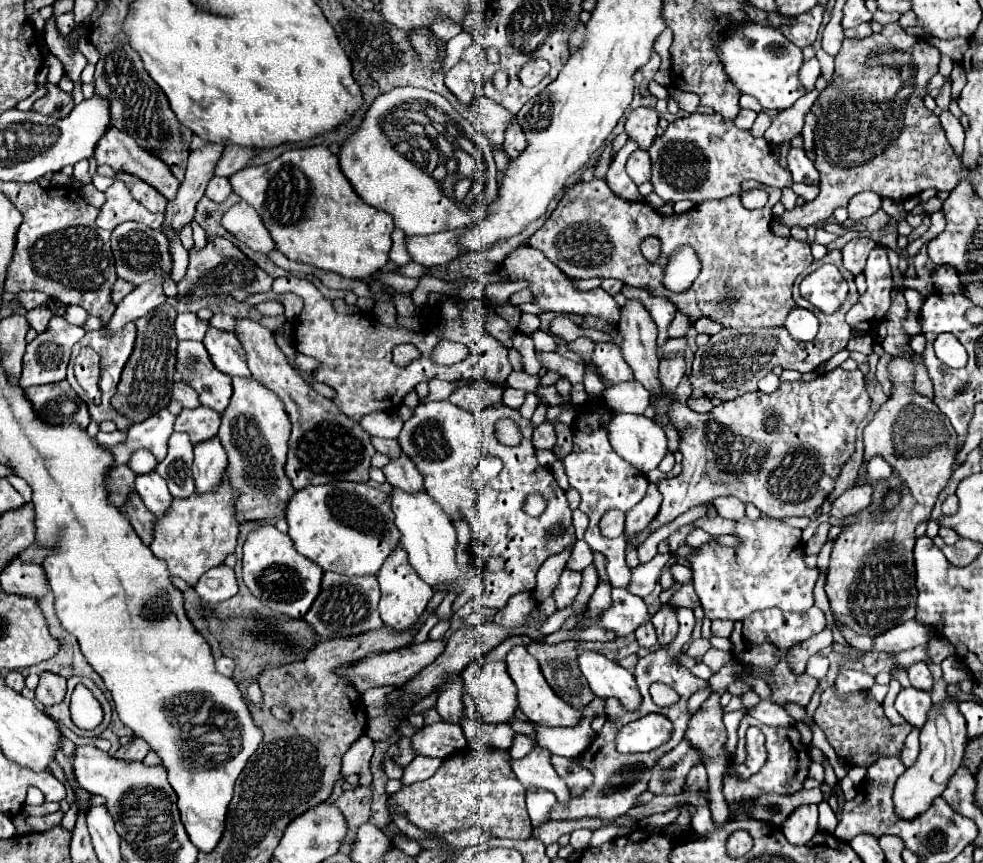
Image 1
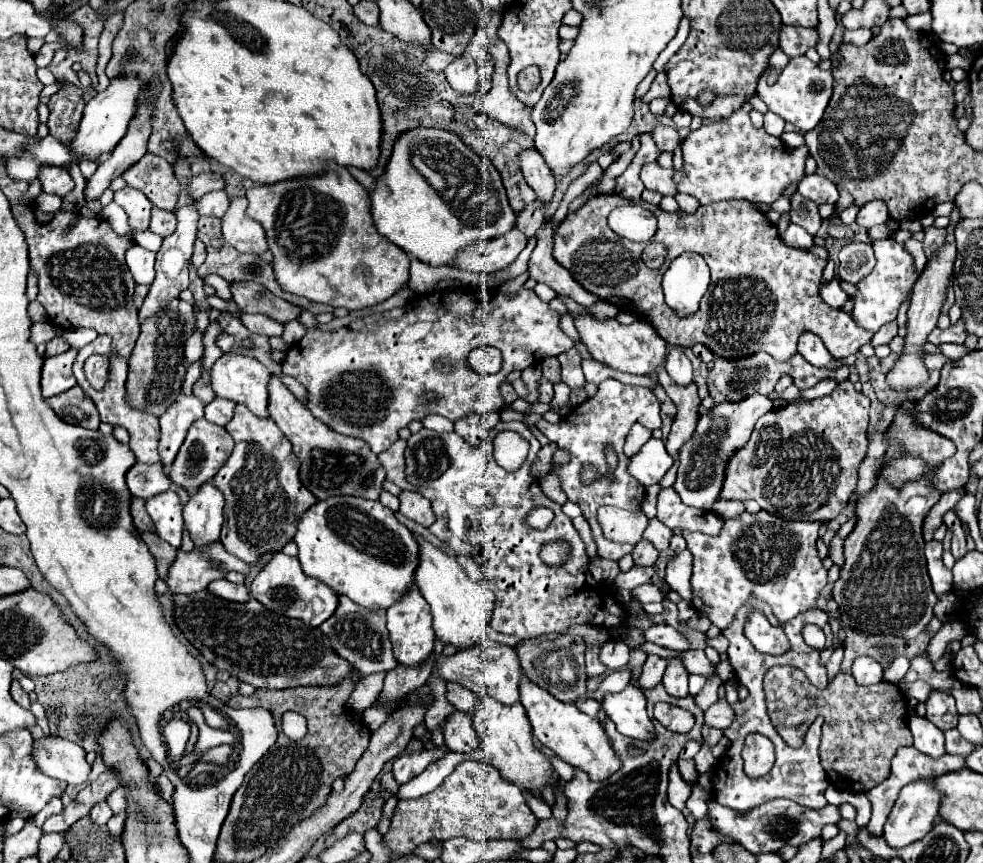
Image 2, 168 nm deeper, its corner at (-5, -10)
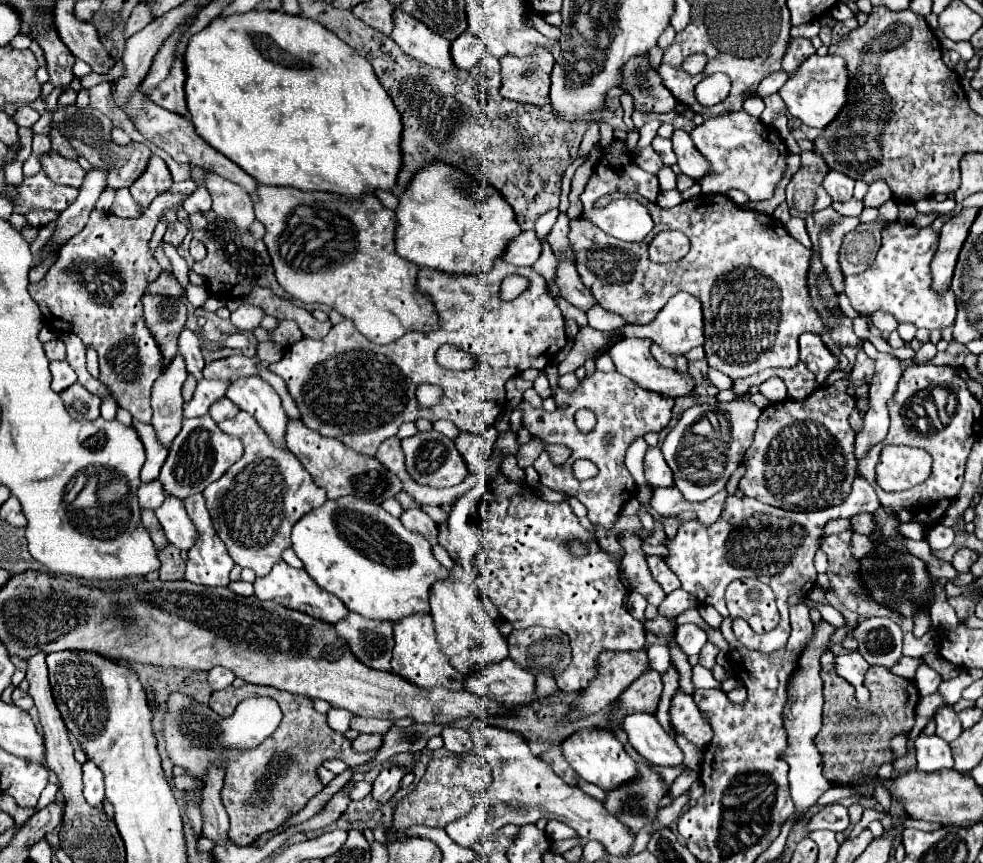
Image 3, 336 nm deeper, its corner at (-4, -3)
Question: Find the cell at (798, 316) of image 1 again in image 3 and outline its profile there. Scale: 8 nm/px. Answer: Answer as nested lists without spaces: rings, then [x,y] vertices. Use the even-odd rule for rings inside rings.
[[[802,334],[800,336],[800,360],[816,374],[816,385],[820,385],[828,378],[832,370],[838,368],[838,360],[830,354],[818,334]]]

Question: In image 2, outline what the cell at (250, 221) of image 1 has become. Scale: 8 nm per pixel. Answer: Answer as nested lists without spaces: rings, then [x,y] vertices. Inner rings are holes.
[[[233,199],[227,213],[223,215],[223,237],[241,253],[261,255],[267,251],[265,231],[257,221],[247,217],[247,199]]]

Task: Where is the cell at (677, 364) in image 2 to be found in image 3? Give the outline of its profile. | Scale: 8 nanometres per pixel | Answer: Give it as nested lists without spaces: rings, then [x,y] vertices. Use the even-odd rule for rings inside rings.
[[[678,292],[668,300],[668,304],[658,312],[658,316],[646,324],[626,324],[620,328],[620,332],[626,337],[650,338],[652,342],[660,344],[670,354],[686,354],[690,348],[704,344],[704,322],[702,322],[702,304],[696,296],[688,292]]]

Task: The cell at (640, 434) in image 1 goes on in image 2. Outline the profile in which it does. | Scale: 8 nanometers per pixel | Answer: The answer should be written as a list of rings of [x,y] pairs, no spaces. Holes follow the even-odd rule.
[[[649,439],[633,457],[629,457],[629,473],[643,485],[655,485],[663,479],[663,475],[671,469],[673,459],[665,451],[665,443],[661,439]]]

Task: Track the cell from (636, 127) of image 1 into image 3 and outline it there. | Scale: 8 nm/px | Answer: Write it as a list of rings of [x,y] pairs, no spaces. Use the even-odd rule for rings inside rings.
[[[676,130],[674,136],[672,136],[672,146],[674,146],[674,152],[678,156],[678,166],[680,170],[690,176],[692,180],[700,180],[700,176],[708,176],[712,170],[710,170],[710,164],[706,162],[706,158],[696,150],[692,138],[688,132],[684,130]]]

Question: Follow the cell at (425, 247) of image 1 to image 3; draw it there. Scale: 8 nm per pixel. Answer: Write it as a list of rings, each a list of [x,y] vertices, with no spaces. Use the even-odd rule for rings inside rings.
[[[522,232],[508,244],[502,260],[514,266],[532,266],[540,258],[540,254],[542,254],[542,244],[536,238],[536,234]]]

